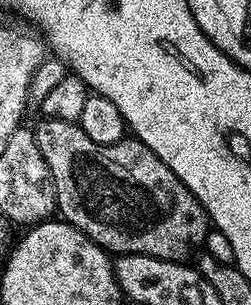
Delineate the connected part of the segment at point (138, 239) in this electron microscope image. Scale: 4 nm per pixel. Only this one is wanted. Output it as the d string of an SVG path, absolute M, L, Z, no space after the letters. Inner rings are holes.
M40 119L40 122L34 125L34 132L36 142L38 143L38 151L42 151L42 159L46 159L46 167L52 176L52 186L56 192L56 208L59 216L63 220L70 222L74 227L78 227L78 231L86 234L95 245L100 245L112 255L119 255L121 253L154 255L154 259L182 262L187 262L189 260L188 256L196 248L199 250L203 246L210 232L207 211L202 207L202 203L198 203L198 199L194 194L188 190L186 183L182 183L182 179L178 179L178 175L174 175L174 171L170 171L170 167L166 167L166 163L162 163L162 159L158 159L158 155L154 155L154 151L150 151L150 147L146 147L146 143L136 140L131 135L125 136L123 141L110 143L109 145L94 143L94 139L90 139L90 135L86 135L86 131L82 131L77 122L63 121L62 119Z

